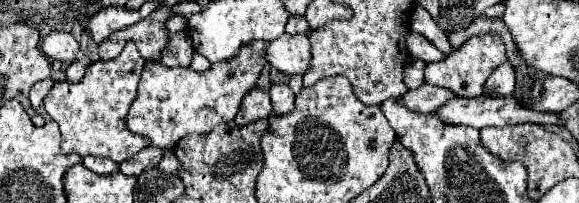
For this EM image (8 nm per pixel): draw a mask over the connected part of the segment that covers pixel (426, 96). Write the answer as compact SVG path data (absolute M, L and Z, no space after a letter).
M423 82L421 88L409 90L403 96L403 104L411 110L421 112L421 114L433 114L435 110L439 110L443 104L447 104L449 100L453 100L457 96L459 94L449 88L441 88L441 86L433 86L433 84Z

